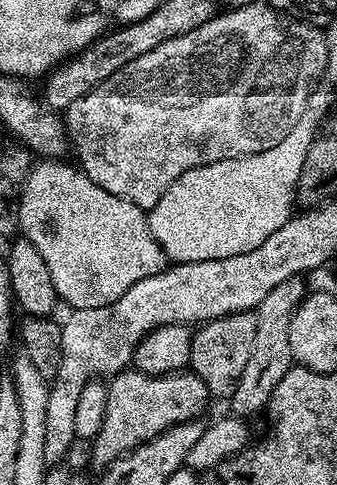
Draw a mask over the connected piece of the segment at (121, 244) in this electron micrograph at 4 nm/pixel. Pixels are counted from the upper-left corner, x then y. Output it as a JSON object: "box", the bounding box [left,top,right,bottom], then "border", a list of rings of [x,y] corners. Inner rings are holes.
{"box":[19,158,165,309],"border":[[[47,158],[42,162],[36,163],[31,171],[27,173],[27,180],[23,184],[23,193],[19,196],[19,226],[22,235],[29,242],[33,242],[33,246],[37,246],[37,254],[41,254],[41,258],[45,258],[45,266],[49,266],[49,274],[53,278],[53,286],[57,290],[60,301],[64,305],[68,304],[68,309],[109,306],[109,302],[117,302],[117,298],[121,298],[121,294],[125,294],[125,290],[129,290],[129,286],[133,286],[137,282],[141,282],[143,278],[149,278],[164,270],[165,257],[163,247],[157,242],[157,238],[151,229],[148,213],[144,209],[139,208],[125,198],[117,198],[117,194],[109,194],[109,190],[97,186],[97,182],[89,179],[74,163],[71,163],[72,165],[63,163],[67,162],[60,162],[55,158]]]}

